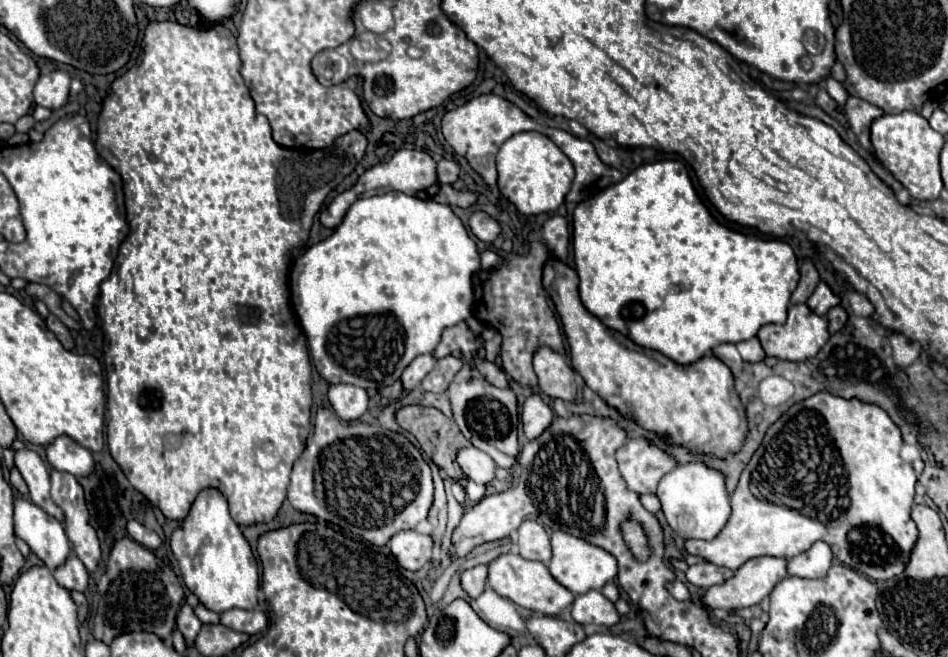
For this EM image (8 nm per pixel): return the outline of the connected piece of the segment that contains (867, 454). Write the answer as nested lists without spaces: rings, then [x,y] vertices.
[[[818,392],[794,404],[768,428],[764,442],[750,458],[730,496],[732,516],[728,524],[710,542],[686,540],[686,552],[702,556],[716,566],[738,570],[750,558],[792,558],[822,540],[832,548],[834,558],[852,570],[876,582],[890,580],[904,572],[918,540],[918,528],[910,518],[916,474],[912,464],[900,458],[900,448],[902,434],[884,410],[856,398],[844,400],[828,392]]]

